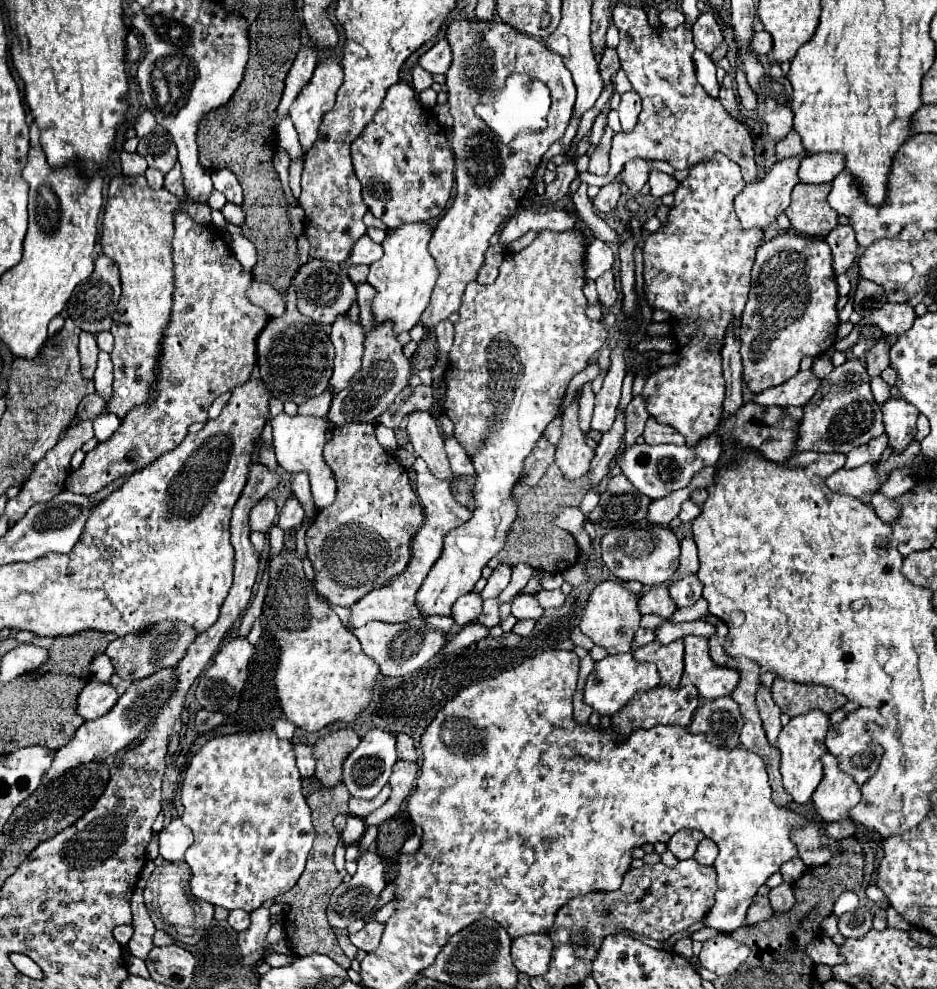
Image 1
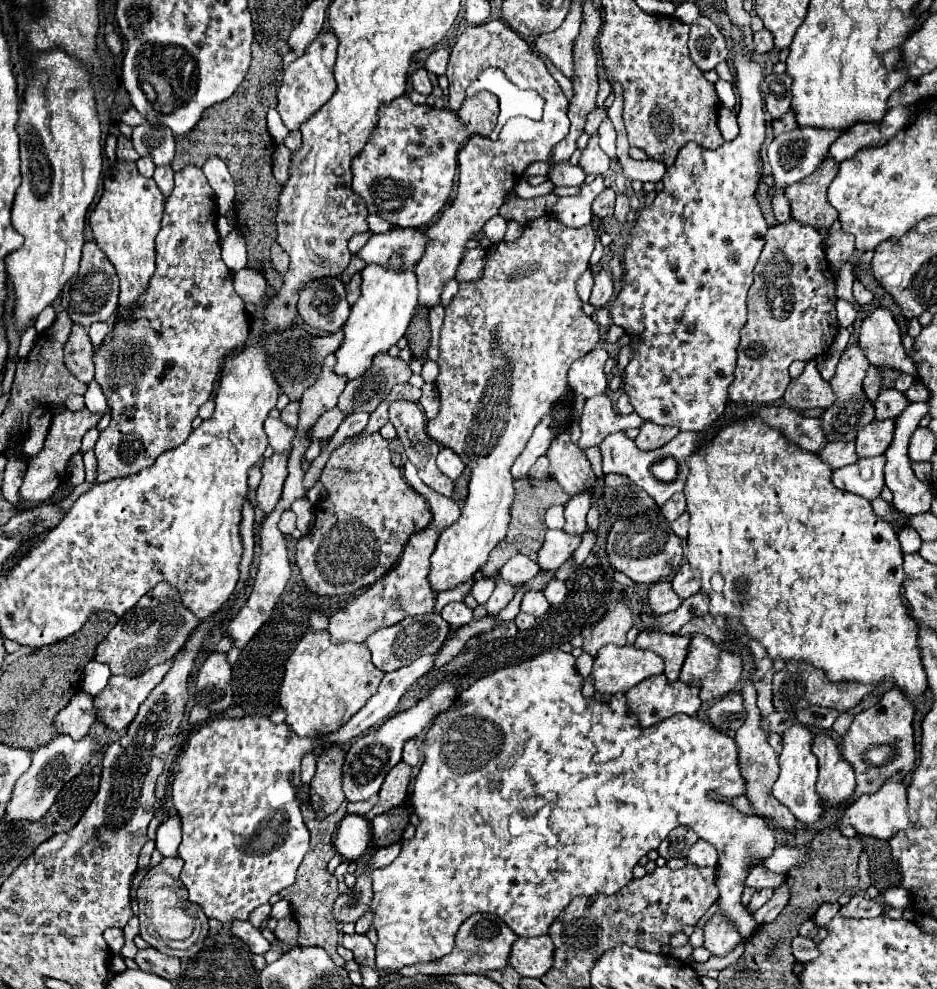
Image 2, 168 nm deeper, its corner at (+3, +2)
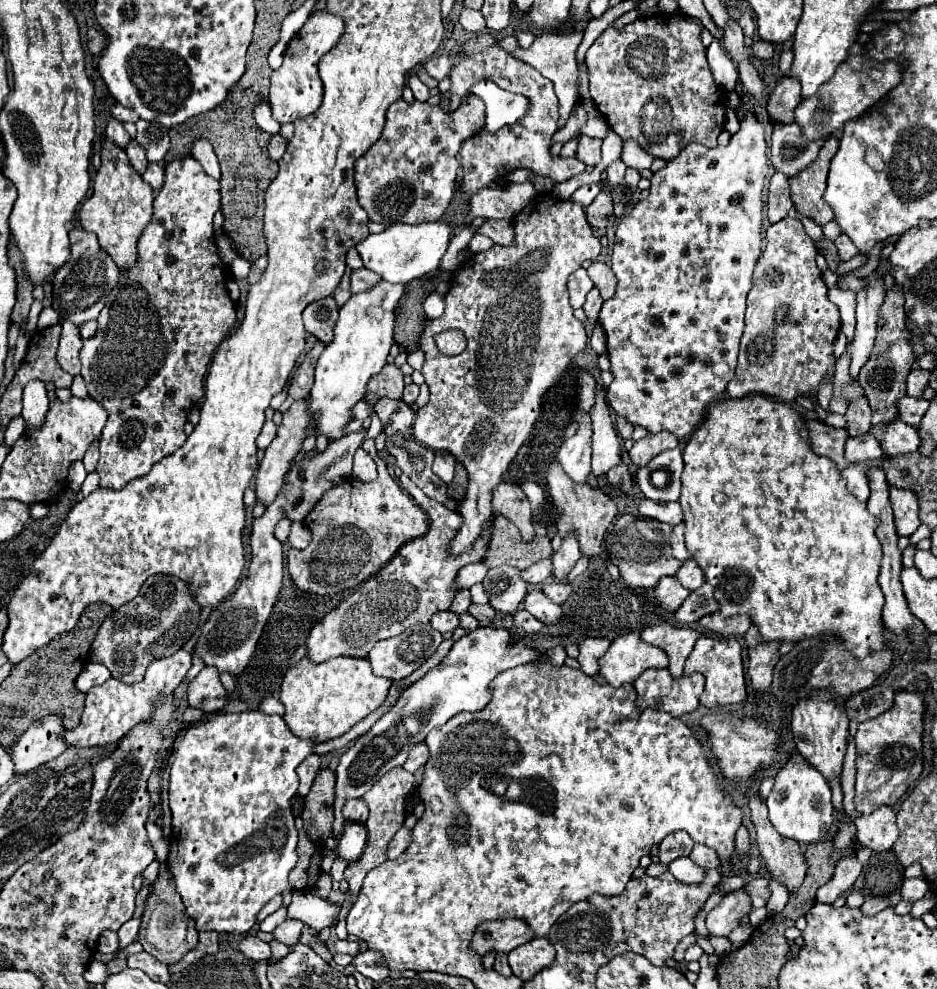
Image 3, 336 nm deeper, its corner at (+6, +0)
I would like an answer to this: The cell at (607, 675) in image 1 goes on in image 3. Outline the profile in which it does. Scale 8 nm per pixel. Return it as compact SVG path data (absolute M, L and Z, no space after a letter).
M627 632L617 636L605 656L599 660L599 674L613 686L631 684L647 668L667 668L667 654L641 640L637 632Z

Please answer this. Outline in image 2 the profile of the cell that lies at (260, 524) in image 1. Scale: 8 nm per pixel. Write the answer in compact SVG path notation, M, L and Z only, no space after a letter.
M272 454L262 464L262 482L256 492L258 494L256 506L264 514L270 514L280 500L282 486L286 480L286 462L288 462L288 454Z

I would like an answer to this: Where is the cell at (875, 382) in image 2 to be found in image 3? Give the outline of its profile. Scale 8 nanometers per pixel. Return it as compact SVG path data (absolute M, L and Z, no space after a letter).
M865 398L853 402L845 416L849 420L849 426L847 426L849 436L861 436L871 430L871 408Z

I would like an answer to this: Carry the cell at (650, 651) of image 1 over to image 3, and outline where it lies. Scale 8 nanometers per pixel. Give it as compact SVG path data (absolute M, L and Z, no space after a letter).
M659 624L653 628L645 628L641 632L641 638L645 638L645 642L659 646L667 652L669 656L669 672L673 678L683 674L683 666L687 656L693 650L693 644L697 642L697 638L701 638L703 634L699 630L693 630L689 626L671 626L671 624Z

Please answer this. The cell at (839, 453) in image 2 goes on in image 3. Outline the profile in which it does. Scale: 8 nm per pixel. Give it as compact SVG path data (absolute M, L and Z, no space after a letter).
M865 432L857 438L849 438L845 446L845 458L851 462L867 462L883 458L883 450L877 442L877 438L871 432Z

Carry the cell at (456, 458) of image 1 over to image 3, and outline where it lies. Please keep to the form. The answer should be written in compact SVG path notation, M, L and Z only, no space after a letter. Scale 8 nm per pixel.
M437 454L435 462L433 462L433 472L445 482L449 484L453 480L453 470L455 470L455 458L451 454Z

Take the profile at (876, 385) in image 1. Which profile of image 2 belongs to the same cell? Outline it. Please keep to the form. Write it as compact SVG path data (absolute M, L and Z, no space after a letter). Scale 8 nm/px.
M884 388L878 398L876 398L876 418L884 420L884 418L896 418L906 406L908 400L902 392L894 390L894 388Z

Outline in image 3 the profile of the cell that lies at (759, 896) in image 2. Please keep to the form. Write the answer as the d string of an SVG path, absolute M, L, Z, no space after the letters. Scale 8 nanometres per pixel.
M753 878L747 882L747 890L751 894L751 900L753 900L753 908L759 908L759 906L765 906L769 896L771 896L771 888L769 888L769 880L767 878Z

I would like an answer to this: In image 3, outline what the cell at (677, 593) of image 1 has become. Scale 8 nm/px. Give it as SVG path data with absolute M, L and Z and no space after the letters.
M687 560L683 562L683 566L679 568L679 572L675 574L675 578L689 590L697 590L703 582L705 582L705 574L699 568L699 564L695 560Z

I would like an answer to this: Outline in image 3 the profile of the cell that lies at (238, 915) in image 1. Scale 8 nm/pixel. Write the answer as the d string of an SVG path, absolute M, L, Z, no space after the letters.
M247 934L243 940L241 940L241 952L253 960L253 962L259 962L259 960L269 960L271 958L271 948L267 942L261 942L257 936L251 936Z

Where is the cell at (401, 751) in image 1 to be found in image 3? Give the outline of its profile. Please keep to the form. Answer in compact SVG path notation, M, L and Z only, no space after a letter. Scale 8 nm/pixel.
M421 742L421 744L417 744L417 746L411 750L411 754L409 754L409 758L407 758L407 762L405 762L403 768L405 768L407 772L417 772L421 766L425 766L427 758L429 758L429 750L427 750L425 742Z

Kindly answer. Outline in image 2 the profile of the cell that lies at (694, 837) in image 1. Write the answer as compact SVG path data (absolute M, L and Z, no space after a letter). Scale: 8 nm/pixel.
M678 826L658 846L658 854L662 858L666 858L666 860L670 860L670 858L686 858L688 852L690 852L690 848L696 842L698 842L698 836L696 836L694 830L684 828L684 826Z

